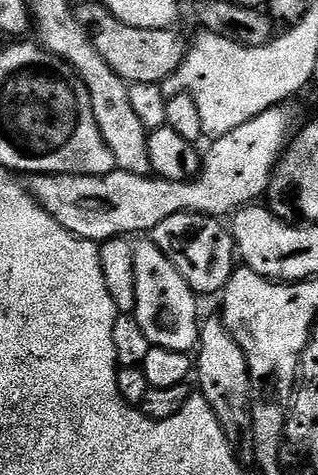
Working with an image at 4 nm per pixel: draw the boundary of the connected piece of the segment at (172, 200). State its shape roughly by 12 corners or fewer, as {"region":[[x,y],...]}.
{"region":[[283,107],[214,138],[193,181],[36,173],[25,188],[96,243],[258,202],[293,133]]}

